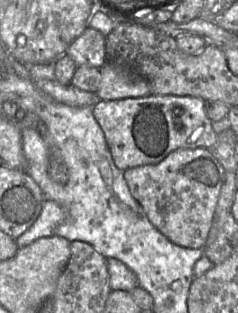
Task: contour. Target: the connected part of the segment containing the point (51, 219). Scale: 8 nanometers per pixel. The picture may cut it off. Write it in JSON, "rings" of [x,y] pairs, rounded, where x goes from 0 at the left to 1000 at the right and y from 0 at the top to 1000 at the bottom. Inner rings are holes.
{"rings":[[[185,639],[172,677],[147,709],[67,764],[71,789],[92,792],[160,760],[223,751],[231,728],[265,700],[265,665],[223,639]]]}

